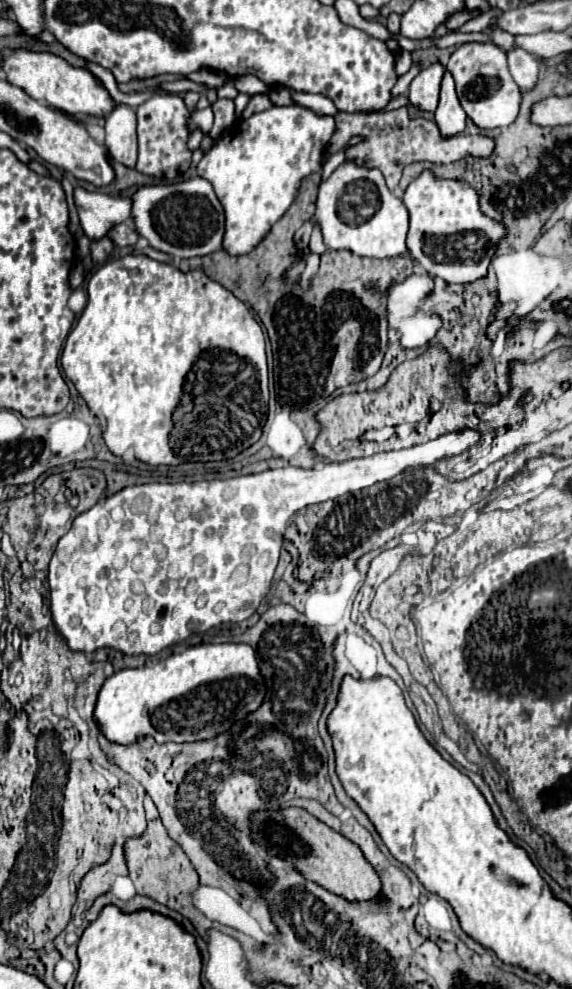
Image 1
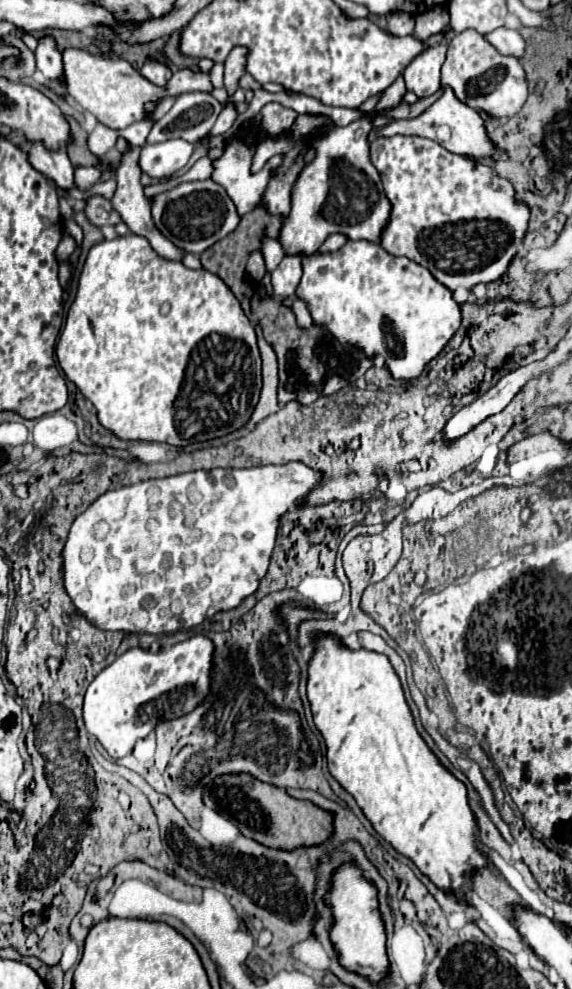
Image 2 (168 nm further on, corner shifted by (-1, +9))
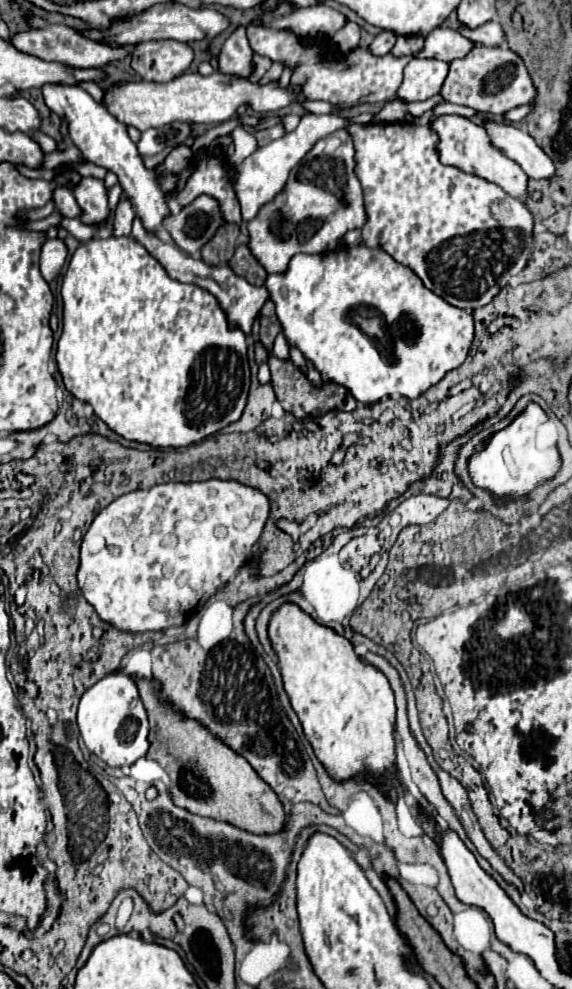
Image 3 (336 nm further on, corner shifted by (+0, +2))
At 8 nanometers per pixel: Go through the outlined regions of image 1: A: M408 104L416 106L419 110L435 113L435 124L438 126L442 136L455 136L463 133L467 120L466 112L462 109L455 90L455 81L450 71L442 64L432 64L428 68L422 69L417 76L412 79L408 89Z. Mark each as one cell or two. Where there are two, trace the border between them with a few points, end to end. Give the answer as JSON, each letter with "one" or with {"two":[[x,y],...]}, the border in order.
{"A":{"two":[[446,68],[440,80],[435,113]]}}

